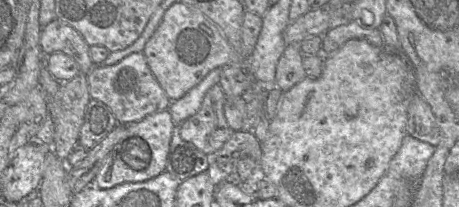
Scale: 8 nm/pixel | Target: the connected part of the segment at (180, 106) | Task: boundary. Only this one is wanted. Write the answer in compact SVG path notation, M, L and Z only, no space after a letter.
M213 69L183 97L171 102L168 111L171 114L175 126L178 124L181 125L186 119L199 111L206 92L215 84L219 84L221 69Z

